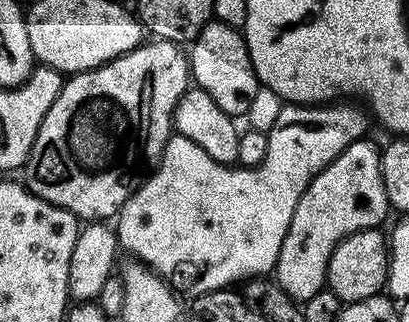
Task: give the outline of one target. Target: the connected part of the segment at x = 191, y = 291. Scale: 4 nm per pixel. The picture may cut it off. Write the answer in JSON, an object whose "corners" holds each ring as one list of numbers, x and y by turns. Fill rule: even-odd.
{"corners":[[323,103,321,105,283,104,282,110,276,118,275,125,266,133,268,151,264,151,264,159,260,164,249,167,222,165,190,139,179,135,171,136,170,142,164,147,162,158,158,160,158,165,154,168,154,172,149,174,146,180,131,192,130,198,126,200,124,207,118,212,116,232,119,246,125,252,127,249,131,258,141,261,143,265,150,266,151,270,157,273,175,293,186,299,193,299,205,293,213,293,216,289,230,289,234,287,237,281,246,283,251,279,262,279,267,275,273,274,274,265,280,255,280,247,284,243,284,235,288,235,288,223,292,223,292,215,296,211,296,203,300,203,300,195,304,195,308,183,312,183,314,176,325,165,332,163,332,159,339,157,349,145,363,140,369,134,366,132,369,131,370,125,372,126,372,117,361,104,358,104,359,106,338,104,342,103]]}

